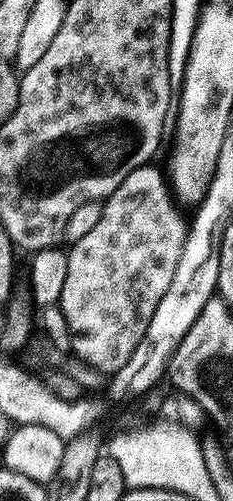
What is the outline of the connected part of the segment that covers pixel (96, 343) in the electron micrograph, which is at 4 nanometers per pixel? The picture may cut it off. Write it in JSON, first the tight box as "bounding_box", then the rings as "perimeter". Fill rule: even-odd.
{"bounding_box":[59,167,189,374],"perimeter":[[[152,167],[130,173],[103,201],[102,218],[98,218],[94,230],[67,249],[68,273],[59,306],[71,332],[71,351],[107,374],[126,366],[142,341],[174,277],[189,231],[176,209],[165,173],[163,176]]]}

